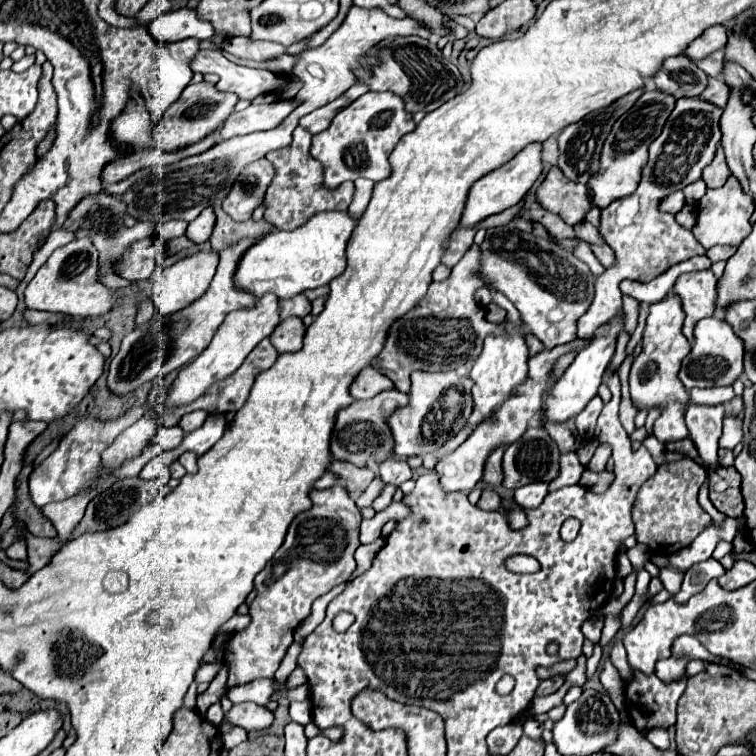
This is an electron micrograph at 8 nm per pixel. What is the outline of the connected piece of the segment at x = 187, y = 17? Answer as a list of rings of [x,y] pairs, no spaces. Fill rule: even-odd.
[[[182,7],[170,13],[164,13],[150,25],[152,35],[160,41],[160,45],[180,41],[186,37],[198,37],[198,39],[210,39],[214,35],[214,27],[206,27],[206,21],[202,21],[196,13],[196,7]]]

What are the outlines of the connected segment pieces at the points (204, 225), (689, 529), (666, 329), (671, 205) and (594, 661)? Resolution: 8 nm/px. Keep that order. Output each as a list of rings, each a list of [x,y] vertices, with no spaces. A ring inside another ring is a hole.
[[[206,207],[190,225],[186,231],[186,237],[190,237],[194,243],[204,243],[210,239],[210,233],[214,229],[216,217],[214,217],[214,207]]]
[[[684,457],[678,463],[660,465],[658,471],[642,485],[632,517],[636,525],[638,543],[650,547],[654,555],[672,555],[688,547],[706,527],[710,527],[710,515],[698,503],[698,491],[706,481],[706,469],[694,459]]]
[[[670,293],[662,301],[652,303],[642,337],[642,353],[634,359],[630,371],[630,395],[634,403],[640,409],[650,409],[656,405],[662,407],[662,417],[656,421],[656,437],[664,445],[688,437],[688,429],[684,423],[684,409],[682,409],[688,403],[688,391],[682,385],[682,381],[678,381],[680,363],[690,353],[690,343],[682,335],[684,317],[686,313],[676,293]]]
[[[674,191],[674,193],[670,193],[670,197],[664,197],[662,199],[662,205],[660,205],[660,209],[664,211],[664,213],[678,213],[680,209],[684,207],[684,193],[682,191]]]
[[[599,643],[595,644],[593,654],[589,659],[587,659],[587,663],[586,663],[587,679],[590,679],[597,671],[602,656],[603,656],[603,649],[600,647]]]

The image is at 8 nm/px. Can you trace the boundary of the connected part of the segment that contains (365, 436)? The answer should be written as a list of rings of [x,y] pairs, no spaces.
[[[390,389],[390,391],[382,391],[372,399],[366,401],[354,401],[350,407],[342,409],[336,415],[336,425],[334,425],[334,433],[332,433],[332,443],[330,443],[330,451],[332,457],[336,461],[348,461],[356,467],[366,467],[370,457],[376,457],[376,463],[386,461],[388,457],[392,457],[394,451],[394,437],[390,433],[390,425],[386,425],[386,417],[390,417],[390,413],[394,413],[394,409],[406,405],[408,395],[398,391],[398,389]]]

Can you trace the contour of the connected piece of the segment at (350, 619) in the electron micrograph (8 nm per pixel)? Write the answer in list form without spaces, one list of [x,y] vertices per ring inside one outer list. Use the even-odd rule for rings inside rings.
[[[348,612],[339,613],[333,620],[334,628],[337,631],[346,631],[354,622],[355,618]]]

